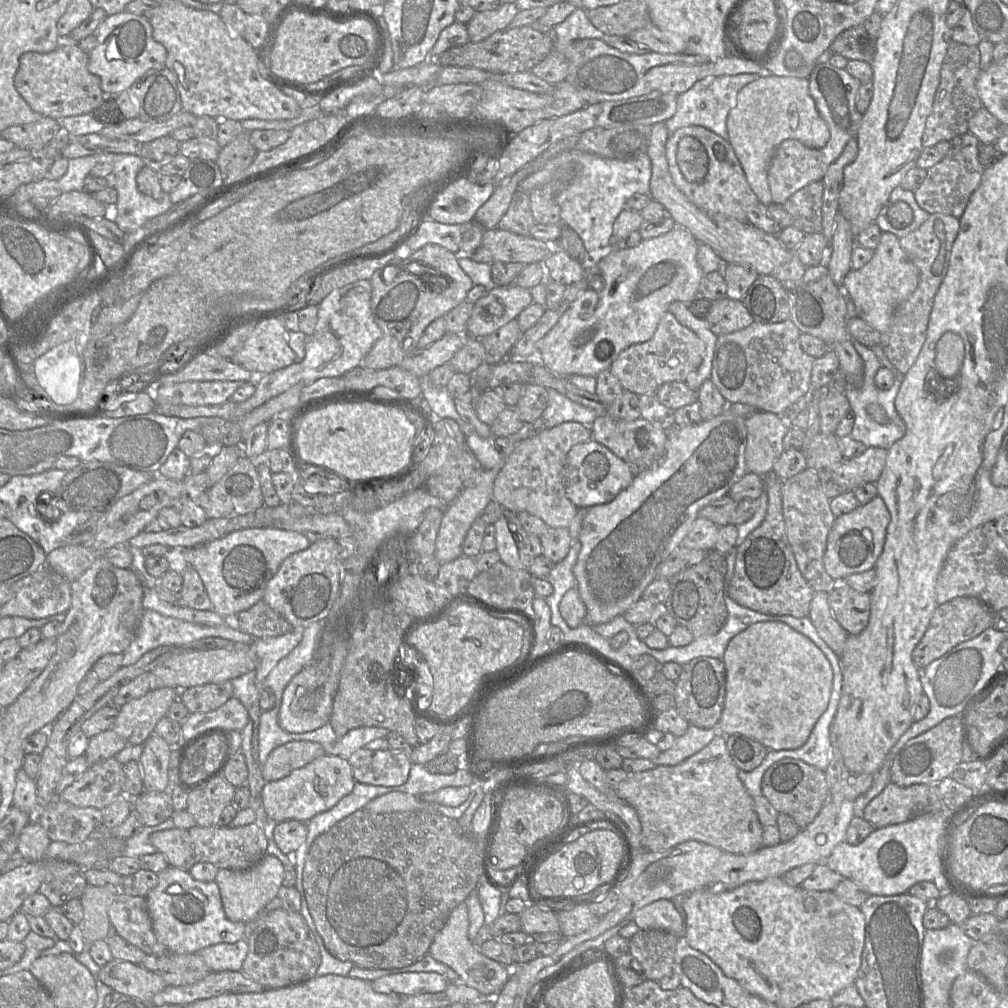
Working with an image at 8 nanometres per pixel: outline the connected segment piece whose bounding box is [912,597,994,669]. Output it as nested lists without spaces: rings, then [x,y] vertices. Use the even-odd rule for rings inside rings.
[[[957,597],[937,606],[932,614],[929,626],[912,652],[912,660],[918,669],[923,669],[934,660],[940,658],[958,644],[971,640],[994,622],[993,611],[979,599],[974,597]]]

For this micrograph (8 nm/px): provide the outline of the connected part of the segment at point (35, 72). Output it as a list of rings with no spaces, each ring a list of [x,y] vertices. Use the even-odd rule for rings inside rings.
[[[70,36],[60,37],[57,47],[47,53],[26,52],[19,58],[14,85],[29,106],[43,117],[55,120],[90,114],[105,100],[101,81],[88,70],[88,55]]]

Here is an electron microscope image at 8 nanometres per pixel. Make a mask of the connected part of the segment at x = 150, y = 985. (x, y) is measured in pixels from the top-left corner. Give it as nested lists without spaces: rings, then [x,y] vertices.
[[[115,959],[100,968],[98,977],[114,991],[145,1004],[149,1004],[167,986],[159,973],[149,971],[140,964]]]

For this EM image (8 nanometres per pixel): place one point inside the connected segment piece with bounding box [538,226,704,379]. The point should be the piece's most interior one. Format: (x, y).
(640, 283)

